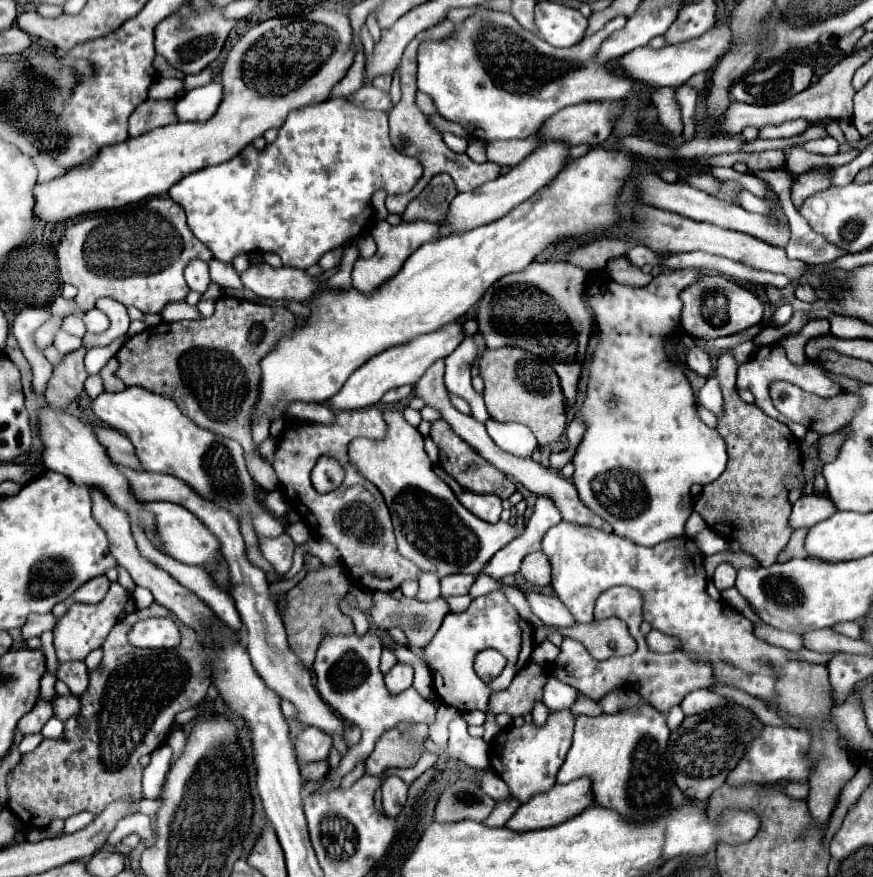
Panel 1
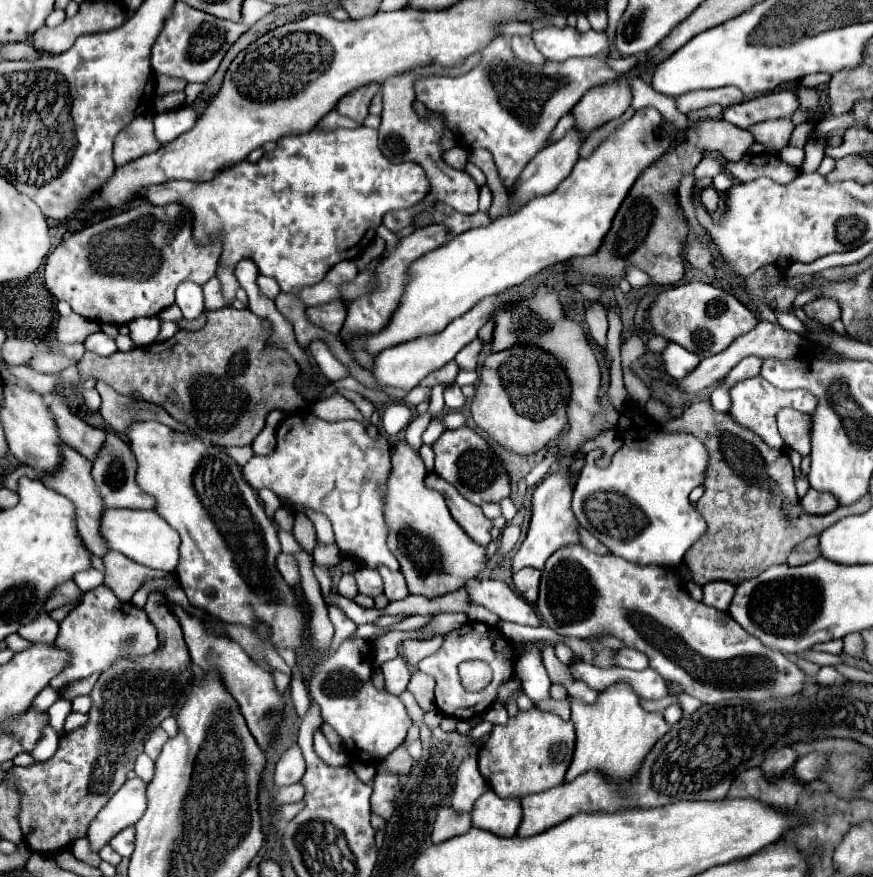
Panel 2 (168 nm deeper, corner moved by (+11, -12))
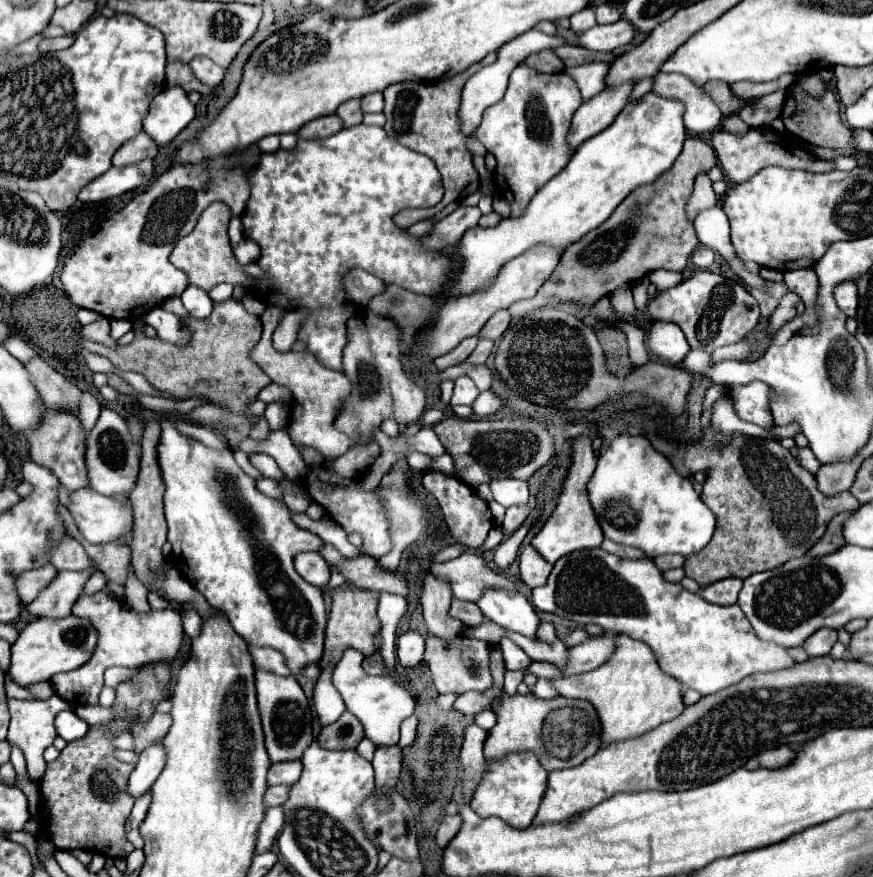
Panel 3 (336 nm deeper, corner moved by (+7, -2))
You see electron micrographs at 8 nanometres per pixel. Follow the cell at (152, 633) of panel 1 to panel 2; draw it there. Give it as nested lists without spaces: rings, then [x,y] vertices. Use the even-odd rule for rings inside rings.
[[[99,586],[99,588],[93,588],[91,592],[85,592],[81,604],[73,612],[69,612],[69,616],[63,618],[55,644],[59,648],[65,648],[73,656],[69,666],[57,678],[51,680],[51,686],[55,690],[63,690],[73,682],[79,682],[91,676],[93,672],[101,674],[109,670],[113,662],[123,658],[123,650],[125,650],[125,656],[151,654],[159,647],[159,640],[157,628],[149,622],[149,616],[145,614],[145,610],[135,608],[129,602],[121,602],[119,598],[115,598],[115,594],[107,594],[105,586]],[[67,618],[69,618],[69,626],[67,626]],[[129,640],[133,640],[133,644],[129,644]]]

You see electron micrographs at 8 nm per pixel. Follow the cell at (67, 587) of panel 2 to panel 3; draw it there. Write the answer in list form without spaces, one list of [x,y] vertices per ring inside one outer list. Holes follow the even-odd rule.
[[[47,564],[45,568],[37,568],[37,570],[23,572],[17,578],[17,592],[21,594],[23,604],[33,602],[39,596],[39,592],[45,590],[51,584],[51,580],[55,576],[57,576],[57,570],[53,568],[53,564]]]

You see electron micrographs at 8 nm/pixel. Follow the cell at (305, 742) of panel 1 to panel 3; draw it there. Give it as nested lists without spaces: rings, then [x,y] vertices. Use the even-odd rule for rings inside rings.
[[[301,760],[277,762],[269,768],[267,782],[269,782],[269,786],[273,786],[273,784],[295,784],[301,776],[301,770],[303,770]]]

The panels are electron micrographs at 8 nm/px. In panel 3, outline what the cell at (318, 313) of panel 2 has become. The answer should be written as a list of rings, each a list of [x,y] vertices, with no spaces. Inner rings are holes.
[[[297,310],[297,312],[287,312],[285,318],[279,322],[275,334],[273,334],[273,344],[279,352],[285,352],[285,350],[291,350],[291,346],[295,344],[297,340],[297,332],[303,324],[303,318],[305,318],[305,312],[303,310]]]

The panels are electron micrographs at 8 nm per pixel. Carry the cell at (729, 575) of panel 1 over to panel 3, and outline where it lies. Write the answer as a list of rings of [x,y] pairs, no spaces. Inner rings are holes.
[[[725,578],[725,580],[719,580],[715,584],[705,586],[701,590],[701,596],[707,602],[729,606],[729,604],[735,604],[737,602],[737,594],[739,594],[741,586],[743,586],[743,582],[739,578]]]

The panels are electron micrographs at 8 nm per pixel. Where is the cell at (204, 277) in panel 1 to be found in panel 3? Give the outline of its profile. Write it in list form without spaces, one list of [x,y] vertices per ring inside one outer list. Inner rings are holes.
[[[189,284],[185,288],[185,292],[181,294],[181,300],[183,300],[185,308],[189,310],[189,314],[195,318],[207,318],[213,308],[213,300],[209,298],[209,294],[193,284]]]

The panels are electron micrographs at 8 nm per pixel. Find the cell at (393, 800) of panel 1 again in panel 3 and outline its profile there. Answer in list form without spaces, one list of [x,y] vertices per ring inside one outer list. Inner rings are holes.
[[[381,746],[373,756],[375,768],[375,790],[395,788],[401,776],[401,748],[399,746]]]

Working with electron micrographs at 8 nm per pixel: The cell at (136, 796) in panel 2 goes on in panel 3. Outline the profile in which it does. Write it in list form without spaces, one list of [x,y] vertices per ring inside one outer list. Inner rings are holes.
[[[163,742],[145,748],[145,750],[139,754],[139,762],[137,762],[135,770],[133,770],[131,776],[129,776],[127,794],[129,794],[133,800],[137,800],[137,798],[141,798],[145,792],[149,792],[151,786],[153,786],[153,782],[155,782],[157,776],[161,774],[163,766],[165,766],[165,748],[163,748]]]

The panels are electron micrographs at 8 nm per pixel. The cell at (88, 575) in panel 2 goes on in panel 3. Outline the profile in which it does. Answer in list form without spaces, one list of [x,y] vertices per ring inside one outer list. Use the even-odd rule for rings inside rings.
[[[65,538],[57,548],[53,548],[51,564],[57,570],[73,570],[73,572],[91,570],[93,566],[97,566],[93,564],[93,558],[83,550],[83,546],[73,538]]]

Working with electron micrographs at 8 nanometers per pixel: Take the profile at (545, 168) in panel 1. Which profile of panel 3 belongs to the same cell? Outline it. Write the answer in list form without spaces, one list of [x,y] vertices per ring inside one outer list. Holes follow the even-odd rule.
[[[623,84],[621,88],[605,88],[591,100],[583,102],[581,108],[577,108],[567,134],[567,144],[571,152],[575,152],[579,144],[593,138],[615,120],[615,116],[625,108],[631,90],[631,84]]]

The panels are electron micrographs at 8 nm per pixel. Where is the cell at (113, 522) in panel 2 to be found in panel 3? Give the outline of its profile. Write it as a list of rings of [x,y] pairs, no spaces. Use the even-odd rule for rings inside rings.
[[[87,488],[81,492],[73,492],[71,504],[67,508],[73,514],[75,524],[81,530],[81,534],[85,536],[85,540],[89,540],[93,544],[125,540],[127,544],[131,544],[131,540],[133,540],[133,510],[127,502],[119,502],[117,498],[101,496],[99,492],[93,492]]]

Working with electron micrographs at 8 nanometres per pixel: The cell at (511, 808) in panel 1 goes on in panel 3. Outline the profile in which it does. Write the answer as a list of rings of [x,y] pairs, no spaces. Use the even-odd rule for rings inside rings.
[[[511,754],[505,756],[499,762],[487,762],[489,770],[481,784],[477,786],[477,792],[471,800],[471,808],[481,816],[497,816],[505,820],[513,828],[527,828],[531,826],[533,816],[537,814],[537,808],[541,804],[541,796],[547,784],[547,772],[541,768],[537,756],[533,754]]]

